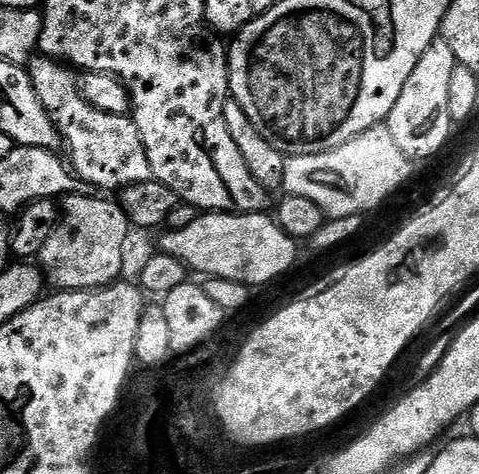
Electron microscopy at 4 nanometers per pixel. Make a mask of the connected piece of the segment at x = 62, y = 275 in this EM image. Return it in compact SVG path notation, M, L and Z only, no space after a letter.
M69 194L64 197L63 203L59 208L59 219L57 222L57 229L51 234L51 238L47 238L47 242L43 246L41 255L39 257L40 267L43 269L44 275L47 277L48 283L50 285L56 286L61 290L84 290L86 288L103 288L107 284L112 284L118 279L117 276L121 272L121 267L125 264L125 239L128 238L129 232L131 233L131 225L129 219L125 217L125 212L121 209L120 203L111 201L109 198L102 198L97 194L89 194L93 196L77 196L78 194Z

